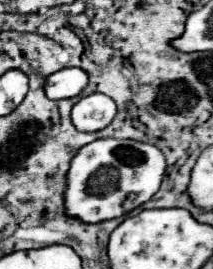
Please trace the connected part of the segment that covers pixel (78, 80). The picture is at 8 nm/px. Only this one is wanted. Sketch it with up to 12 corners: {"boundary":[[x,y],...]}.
{"boundary":[[61,69],[47,77],[49,99],[77,97],[87,87],[83,69]]}

